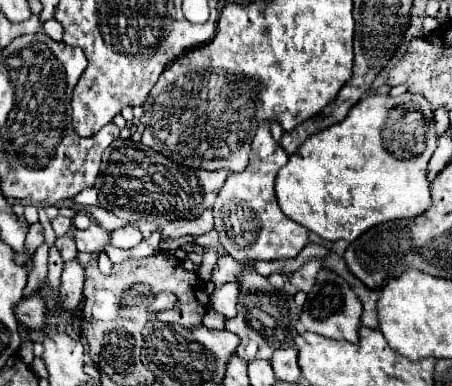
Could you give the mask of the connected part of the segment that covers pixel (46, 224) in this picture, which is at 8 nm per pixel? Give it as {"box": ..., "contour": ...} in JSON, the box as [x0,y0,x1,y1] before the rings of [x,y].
{"box":[38,208,56,247],"contour":[[[44,208],[38,209],[39,222],[42,224],[44,229],[44,241],[46,241],[46,245],[48,247],[52,247],[54,245],[54,241],[56,241],[56,235],[54,235],[54,229],[52,228],[51,221],[49,220],[46,211]]]}

